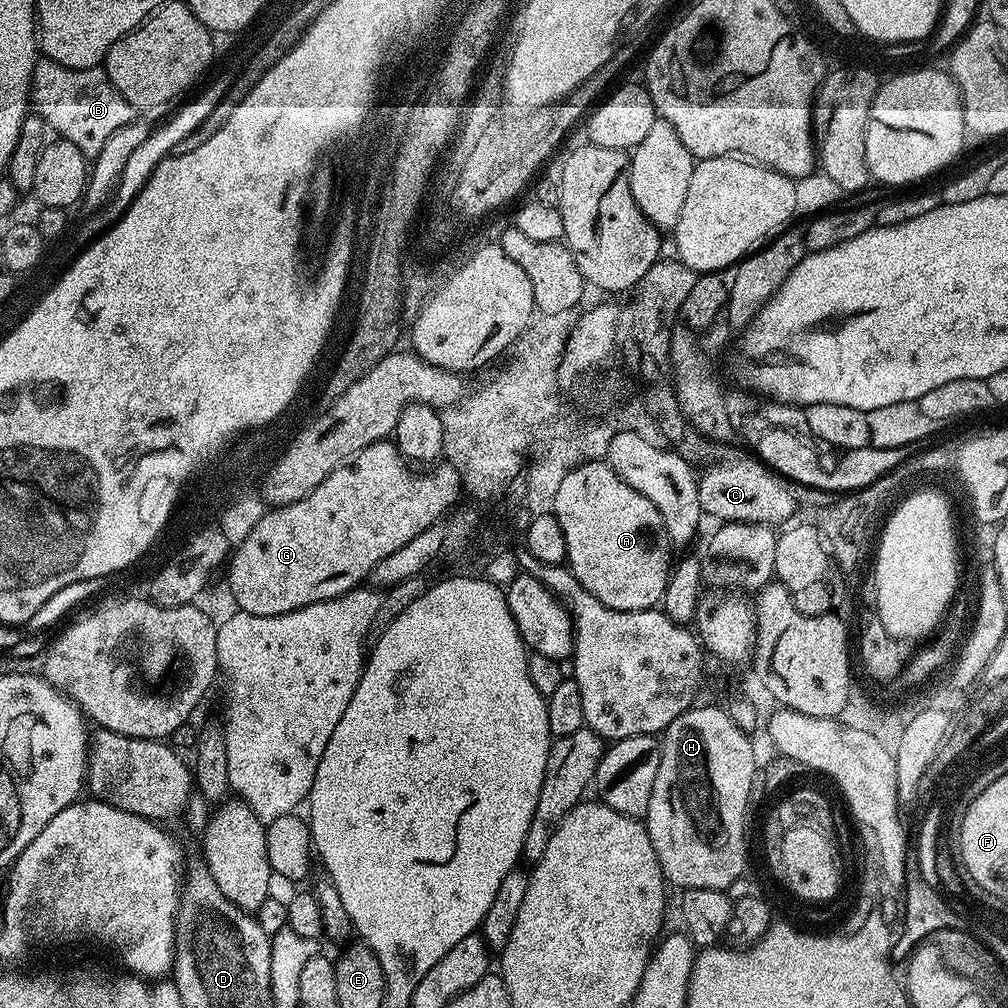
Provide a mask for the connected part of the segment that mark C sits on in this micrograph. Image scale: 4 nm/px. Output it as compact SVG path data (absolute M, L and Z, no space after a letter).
M740 456L737 460L724 460L721 464L710 465L705 472L701 471L698 476L700 507L709 517L720 522L781 526L798 507L797 497L793 493L791 496L783 488L784 484L775 472L765 467L759 459L751 459Z

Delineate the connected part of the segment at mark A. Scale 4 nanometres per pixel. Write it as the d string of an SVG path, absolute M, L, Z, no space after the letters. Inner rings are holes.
M603 459L581 462L559 477L557 490L551 493L551 511L566 538L566 564L578 582L599 602L616 611L646 611L655 609L664 599L668 577L674 567L674 549L668 543L662 514L638 490L628 485L611 464Z

